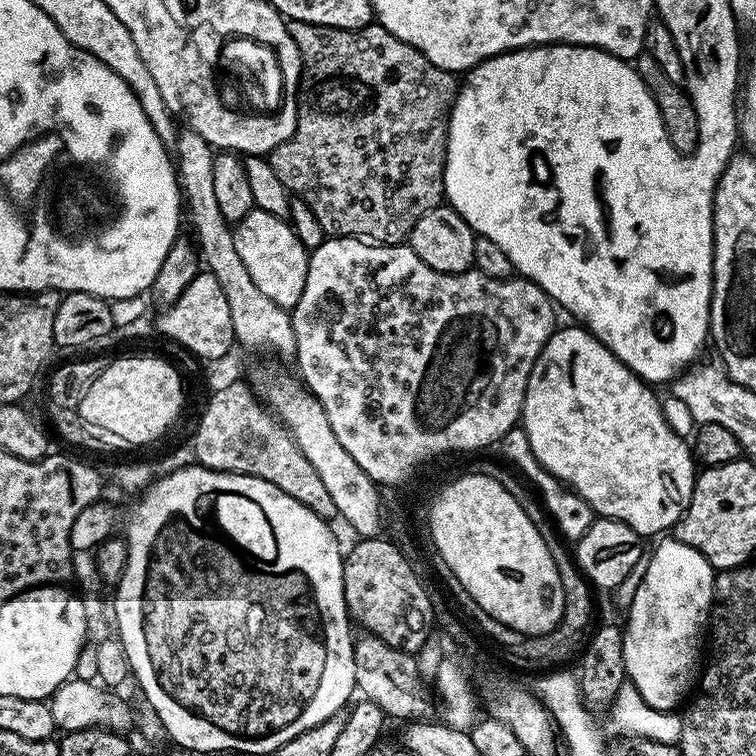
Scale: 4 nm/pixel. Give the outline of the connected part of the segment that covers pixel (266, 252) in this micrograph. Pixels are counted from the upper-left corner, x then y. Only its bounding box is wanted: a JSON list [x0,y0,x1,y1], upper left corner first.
[231,207,309,309]

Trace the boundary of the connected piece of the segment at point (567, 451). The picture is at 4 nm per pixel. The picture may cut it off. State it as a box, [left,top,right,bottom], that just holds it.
[522,326,698,538]

